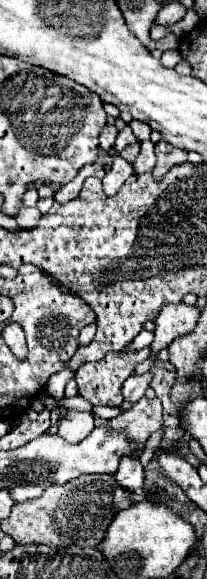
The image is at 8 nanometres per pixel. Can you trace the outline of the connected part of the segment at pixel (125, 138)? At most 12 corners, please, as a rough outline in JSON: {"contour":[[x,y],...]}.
{"contour":[[131,127],[119,131],[113,149],[123,151],[129,143],[135,141]]}

